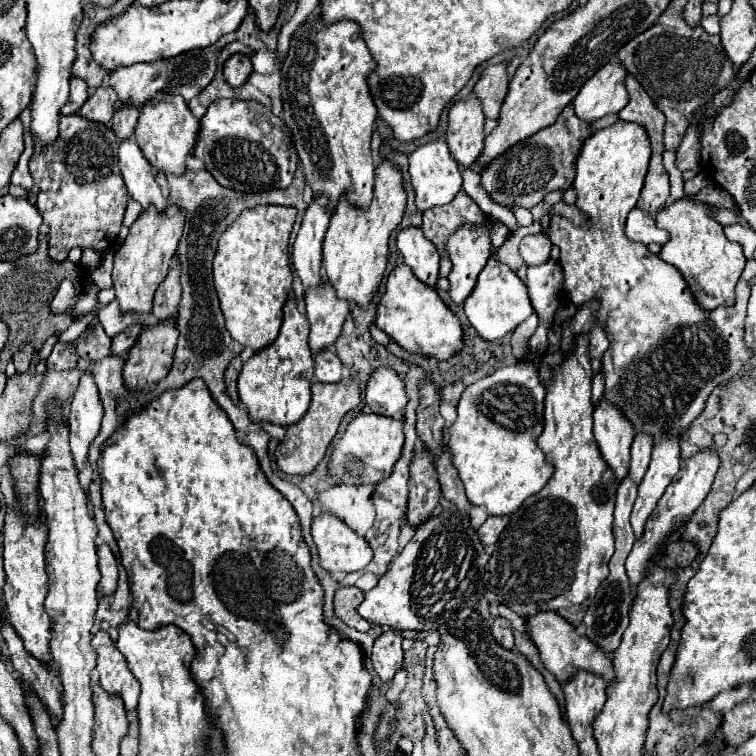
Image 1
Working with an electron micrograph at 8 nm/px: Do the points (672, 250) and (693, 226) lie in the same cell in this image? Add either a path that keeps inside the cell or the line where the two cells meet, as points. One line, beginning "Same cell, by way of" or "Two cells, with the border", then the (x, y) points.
Same cell, by way of (682, 238)

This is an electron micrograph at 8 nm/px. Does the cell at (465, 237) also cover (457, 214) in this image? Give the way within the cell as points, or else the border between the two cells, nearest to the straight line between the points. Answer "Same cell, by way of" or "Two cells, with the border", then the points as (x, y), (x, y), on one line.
Two cells, with the border (447, 256), (448, 240), (452, 237), (453, 233), (456, 233), (457, 229), (465, 225), (471, 225), (471, 227), (484, 227), (488, 225)

